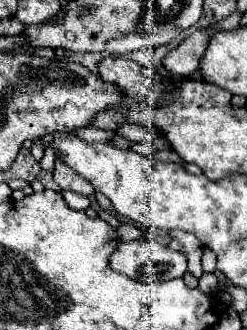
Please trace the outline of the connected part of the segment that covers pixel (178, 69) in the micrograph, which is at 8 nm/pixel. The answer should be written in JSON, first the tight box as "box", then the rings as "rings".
{"box":[162,29,210,77],"rings":[[[202,29],[184,39],[176,49],[166,53],[166,57],[162,59],[162,67],[174,77],[194,75],[194,71],[198,69],[198,61],[206,49],[206,37],[210,37],[210,33],[210,29]]]}

